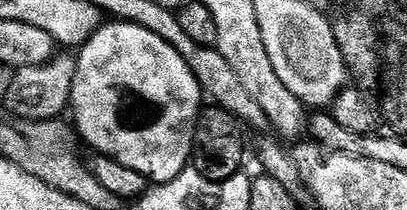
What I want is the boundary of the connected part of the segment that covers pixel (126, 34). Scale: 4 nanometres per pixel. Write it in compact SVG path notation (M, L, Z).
M112 19L108 25L101 24L96 33L85 45L79 46L78 56L76 60L76 74L73 75L72 98L70 104L70 113L76 116L74 120L74 128L83 139L83 142L93 145L97 154L112 157L118 163L122 163L126 167L130 167L134 171L138 171L143 177L147 177L149 182L163 183L173 181L182 170L189 168L192 159L192 140L196 138L196 121L200 118L202 108L202 90L198 79L194 75L194 71L190 71L190 67L186 63L186 59L182 59L182 55L174 47L170 47L170 43L166 43L166 39L162 39L158 35L154 35L154 31L150 31L141 25L131 25L129 21Z

